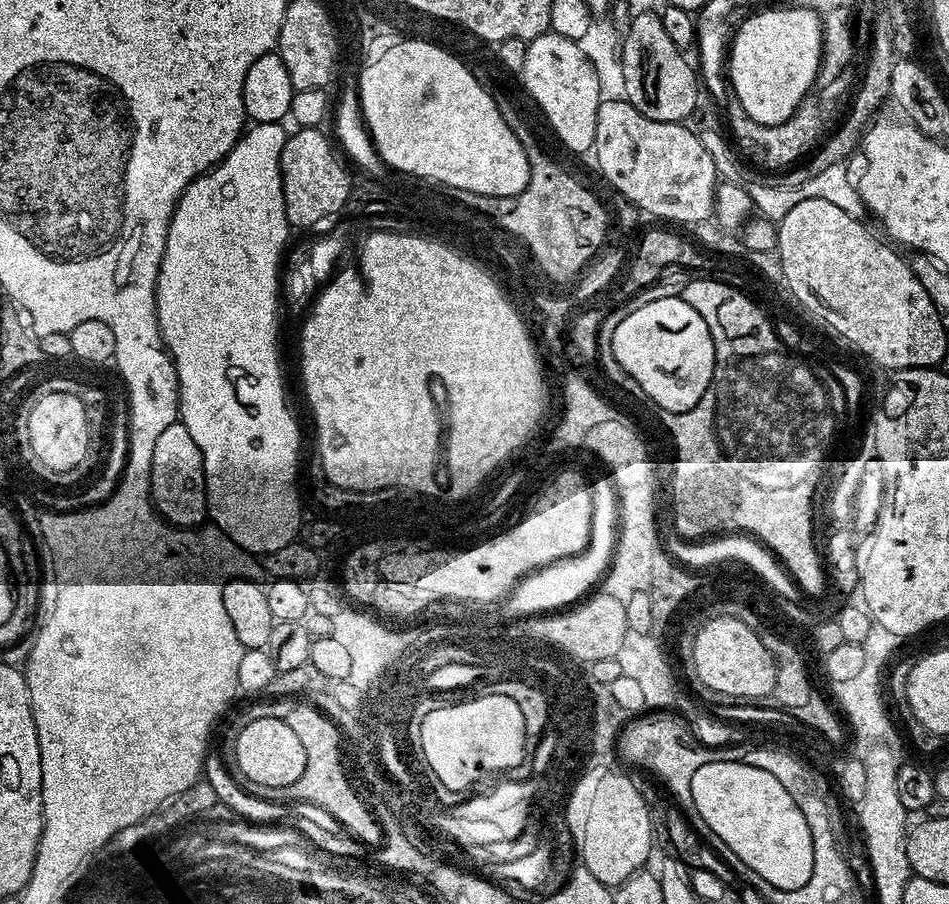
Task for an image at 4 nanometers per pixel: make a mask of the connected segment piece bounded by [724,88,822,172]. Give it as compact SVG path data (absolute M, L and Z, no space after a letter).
M730 88L725 91L724 95L724 102L727 104L726 114L733 134L742 142L749 158L764 166L763 169L768 172L778 172L793 167L806 150L811 151L819 143L822 116L811 100L806 98L786 122L766 124L755 122L754 118L746 114L745 107L739 101L736 91Z

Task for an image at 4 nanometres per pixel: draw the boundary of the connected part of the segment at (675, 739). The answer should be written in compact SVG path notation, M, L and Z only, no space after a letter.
M648 710L633 715L620 729L618 756L636 768L653 772L672 791L671 795L676 800L684 796L684 801L679 803L682 808L685 804L694 804L690 782L692 768L696 768L696 739L695 731L679 715L676 717L668 710Z

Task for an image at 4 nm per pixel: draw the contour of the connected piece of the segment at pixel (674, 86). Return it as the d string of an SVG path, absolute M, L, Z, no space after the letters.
M655 11L636 12L627 28L628 33L623 33L619 50L622 71L626 76L628 103L646 114L646 118L654 118L658 122L679 124L687 121L687 116L700 100L700 88L702 92L698 72L686 66L681 49L670 42Z

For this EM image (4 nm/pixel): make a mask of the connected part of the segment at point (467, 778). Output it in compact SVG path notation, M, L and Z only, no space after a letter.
M478 698L476 704L463 706L446 706L445 712L432 712L424 724L424 752L428 752L428 760L432 760L432 768L440 772L449 793L468 792L476 776L491 772L507 773L507 768L516 768L524 760L524 723L522 712L516 712L516 705L508 704L508 700L498 698Z

